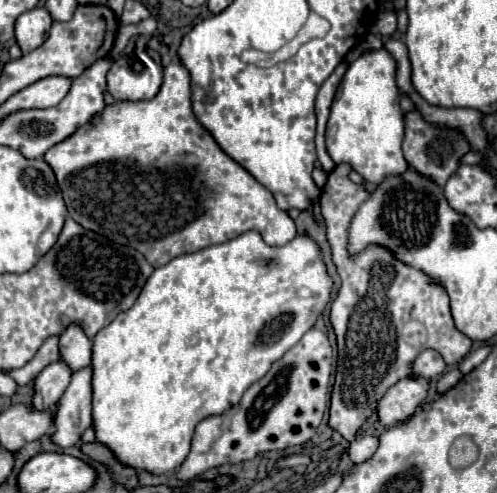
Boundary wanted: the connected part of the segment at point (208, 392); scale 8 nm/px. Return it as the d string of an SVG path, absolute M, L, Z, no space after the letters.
M248 231L236 239L206 247L192 255L176 257L168 265L154 269L142 293L138 295L136 303L128 311L118 313L110 325L106 325L102 331L98 331L92 337L92 427L96 433L96 443L110 447L110 451L118 455L118 461L126 463L128 467L148 471L152 475L170 475L186 459L190 451L190 439L194 435L194 427L202 419L212 415L222 415L222 411L236 405L242 399L244 391L252 383L262 379L262 375L266 375L270 365L278 361L290 347L294 347L308 329L312 329L324 305L330 301L330 287L332 287L332 279L328 279L326 265L322 263L320 257L320 249L312 239L304 235L298 235L284 247L270 247L262 241L260 233Z

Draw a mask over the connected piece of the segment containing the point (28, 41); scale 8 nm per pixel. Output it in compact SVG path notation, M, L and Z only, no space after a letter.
M34 7L16 19L16 43L22 53L40 47L48 35L52 17L44 7Z

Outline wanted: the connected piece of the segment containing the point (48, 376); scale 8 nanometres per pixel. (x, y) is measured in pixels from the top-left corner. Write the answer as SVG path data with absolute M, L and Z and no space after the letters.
M64 361L48 365L34 381L32 407L36 411L50 411L50 407L56 407L70 383L70 375L72 373Z

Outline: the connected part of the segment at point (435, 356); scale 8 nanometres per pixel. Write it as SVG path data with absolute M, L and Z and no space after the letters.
M426 349L426 351L422 351L422 353L416 357L410 375L412 375L412 377L424 377L424 379L430 381L430 379L442 375L444 371L446 371L446 363L444 363L444 359L440 357L440 353L434 351L434 349Z

